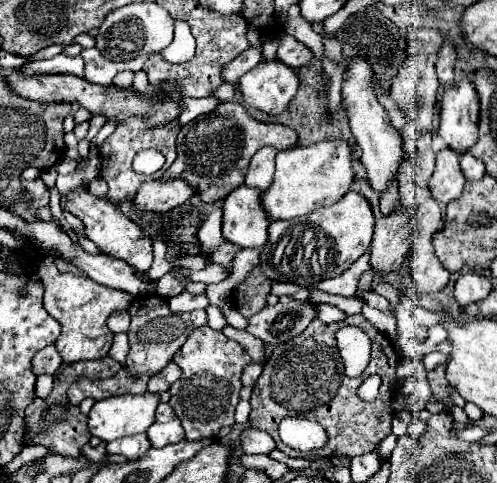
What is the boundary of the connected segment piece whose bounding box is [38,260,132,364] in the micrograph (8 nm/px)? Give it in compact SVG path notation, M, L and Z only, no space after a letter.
M42 260L38 268L38 276L44 282L44 290L46 290L44 308L62 326L62 334L56 340L56 348L62 360L66 364L72 364L80 360L100 360L100 356L108 356L114 342L114 332L110 332L106 320L114 312L124 312L132 302L132 296L96 284L94 280L88 280L88 276L74 276L70 272L60 274L54 266L54 260Z

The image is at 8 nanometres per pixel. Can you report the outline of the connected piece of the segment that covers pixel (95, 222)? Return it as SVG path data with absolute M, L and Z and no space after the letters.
M78 188L68 198L62 200L62 206L66 206L72 214L76 214L84 222L88 238L102 252L106 252L108 256L114 256L114 258L122 258L138 270L148 270L150 268L150 264L152 264L152 240L146 238L142 234L140 226L134 224L128 216L124 216L116 204L112 204L106 198L96 198L90 192L84 192L84 190Z

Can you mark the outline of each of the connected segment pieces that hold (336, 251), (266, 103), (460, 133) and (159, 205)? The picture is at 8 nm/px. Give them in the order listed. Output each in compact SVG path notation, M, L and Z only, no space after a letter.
M358 192L344 194L336 204L310 212L304 222L276 220L268 226L268 240L260 248L260 270L270 282L294 282L314 286L320 280L336 278L360 258L374 232L374 214L368 200Z
M280 60L260 62L240 78L242 100L266 114L280 114L296 96L300 76Z
M468 76L442 92L440 128L438 134L456 150L466 152L478 138L478 110L480 100Z
M154 180L144 182L136 194L134 206L138 212L156 212L156 214L168 214L174 208L186 204L196 190L190 184L184 184L182 180Z

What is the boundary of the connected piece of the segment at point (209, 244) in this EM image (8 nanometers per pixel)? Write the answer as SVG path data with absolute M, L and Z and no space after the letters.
M214 208L214 210L206 216L204 224L202 224L200 230L198 230L198 238L200 238L204 250L214 252L214 250L224 242L220 228L222 228L222 210L220 210L220 208Z

